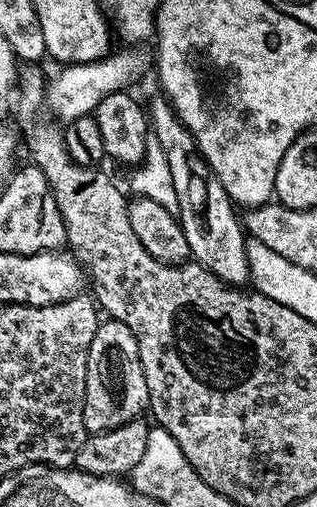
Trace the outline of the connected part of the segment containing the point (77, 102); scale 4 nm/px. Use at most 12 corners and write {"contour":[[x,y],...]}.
{"contour":[[139,45],[73,63],[47,84],[46,110],[64,124],[152,70]]}

